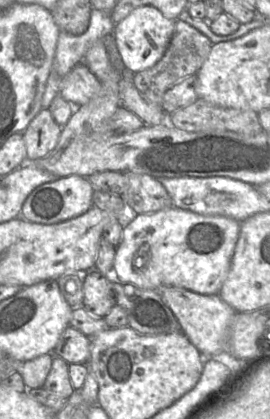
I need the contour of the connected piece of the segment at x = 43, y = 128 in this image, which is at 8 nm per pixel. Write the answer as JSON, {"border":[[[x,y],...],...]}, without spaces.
{"border":[[[42,109],[22,133],[27,159],[32,162],[47,156],[57,145],[61,126],[54,120],[49,109]]]}

